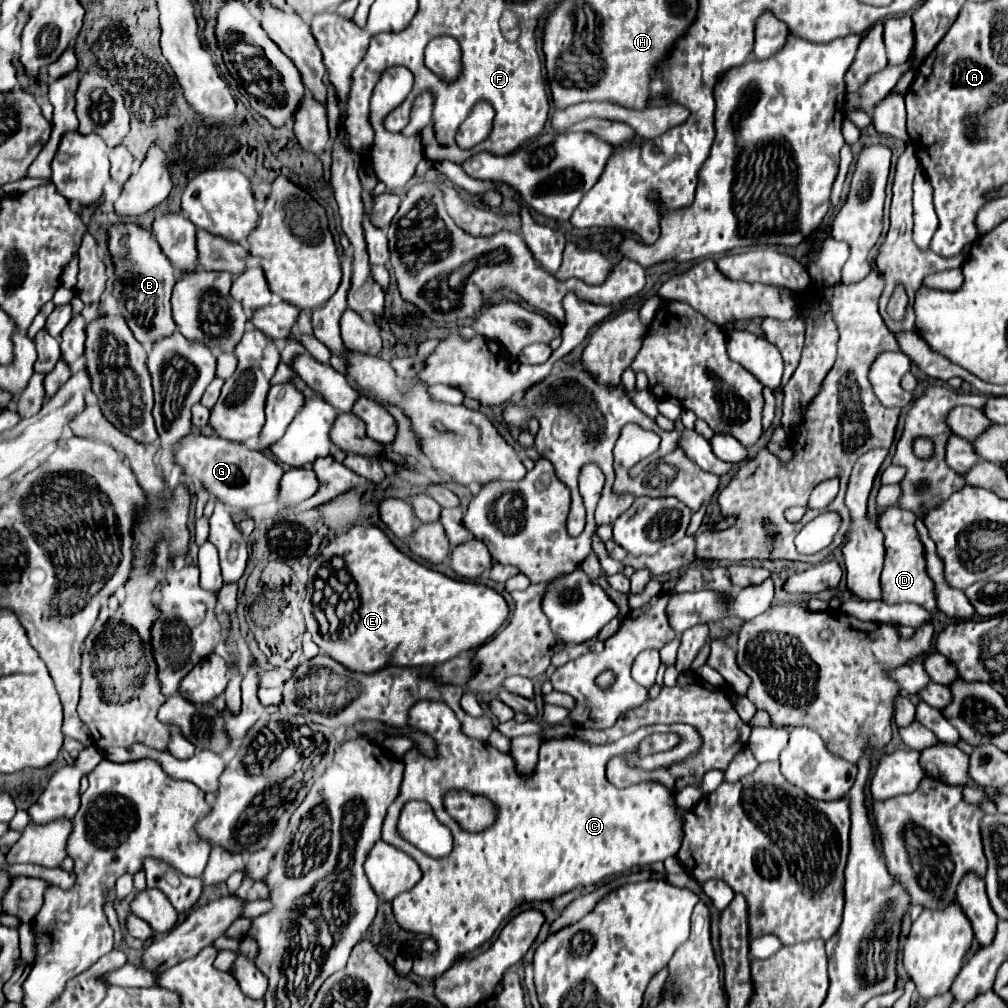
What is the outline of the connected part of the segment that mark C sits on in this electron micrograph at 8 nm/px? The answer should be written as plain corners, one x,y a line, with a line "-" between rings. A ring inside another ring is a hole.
428,700
418,702
410,710
408,726
418,728
422,732
428,732
436,740
438,756
426,758
418,752
416,746
402,756
402,760
406,764
404,782
402,782
402,790
400,790
398,800
388,808
384,828
382,828
382,840
388,844
394,844
396,848
410,854
420,864
420,868
424,872
422,880
412,890
398,894
392,900
396,922
404,930
414,932
414,934
430,934
436,940
438,950
434,954
421,951
413,958
412,972
420,978
432,980
432,978
444,974
444,970
448,970
448,966
452,966
452,962
460,960
464,954
482,946
486,940
492,938
492,934
498,930
498,926
520,904
524,904
528,900
530,902
544,902
544,900
558,898
558,896
570,892
572,888
596,884
598,880
602,880
606,876
626,872
634,866
660,862
668,856
674,856
680,848
682,822
676,816
678,806
674,804
670,790
666,790
658,782
638,782
638,784
632,784
628,788
616,788
606,778
606,764
612,756
628,754
630,748
636,748
640,744
640,740
652,732
674,732
680,736
680,742
674,748
670,748
668,752
640,758
638,766
644,770
654,770
658,766
678,762
682,758
686,758
690,752
698,750
700,742
702,742
696,728
692,728
688,724
644,726
644,728
638,728
636,732
612,742
612,744
602,744
602,746
592,746
592,744
588,744
576,736
562,738
562,740
544,740
540,744
540,758
538,758
536,774
528,780
522,780
516,774
510,754
502,754
500,750
492,748
486,742
472,740
472,738
464,736
460,732
460,722
456,720
454,712
442,702
428,702
-
452,788
454,790
480,792
480,794
488,796
498,806
496,824
482,834
464,832
448,816
448,812
444,810
444,804
442,804
444,794
-
408,800
426,800
434,808
434,814
438,816
438,820
450,828
450,832
454,836
454,848
448,856
432,858
432,856
416,850
414,846
410,846
410,842
404,842
400,836
394,836
394,820
398,820
400,804
404,804

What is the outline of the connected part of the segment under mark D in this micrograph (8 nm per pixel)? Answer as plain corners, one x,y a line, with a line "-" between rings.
888,508
876,520
878,528
886,536
886,562
882,570
882,592
886,604
902,604
914,602
924,606
928,612
938,612
936,596
934,596
934,582
926,574
926,560
924,560
924,544
916,530
916,516
902,508

